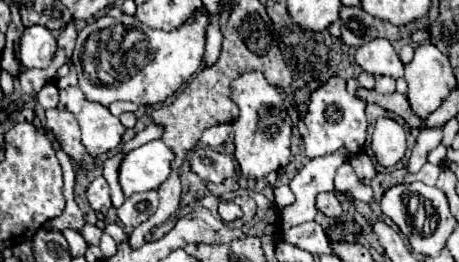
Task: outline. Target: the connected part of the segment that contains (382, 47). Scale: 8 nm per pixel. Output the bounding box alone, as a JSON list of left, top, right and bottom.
[356,38,404,80]

